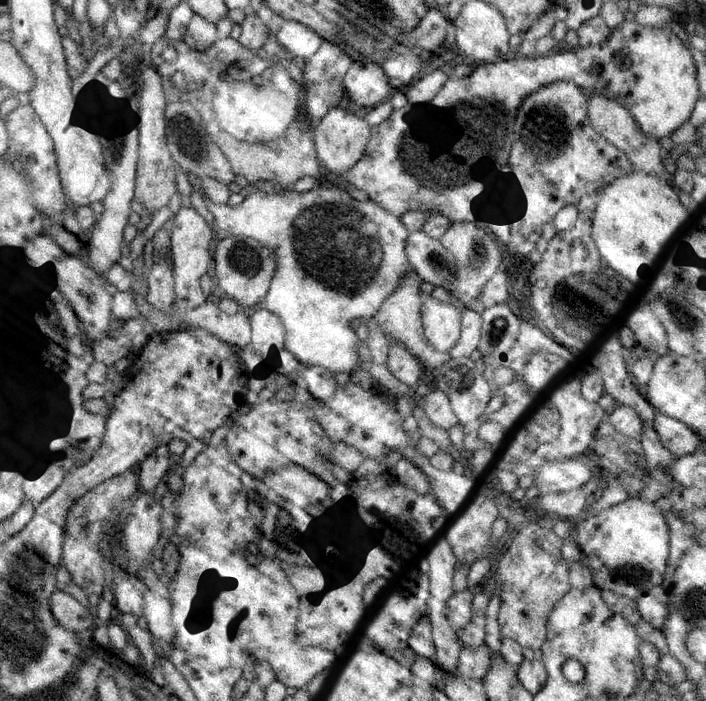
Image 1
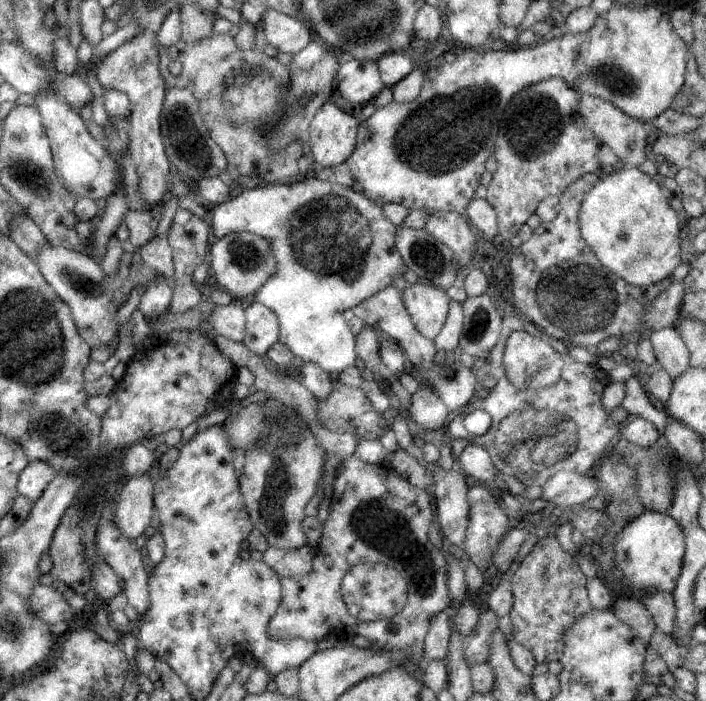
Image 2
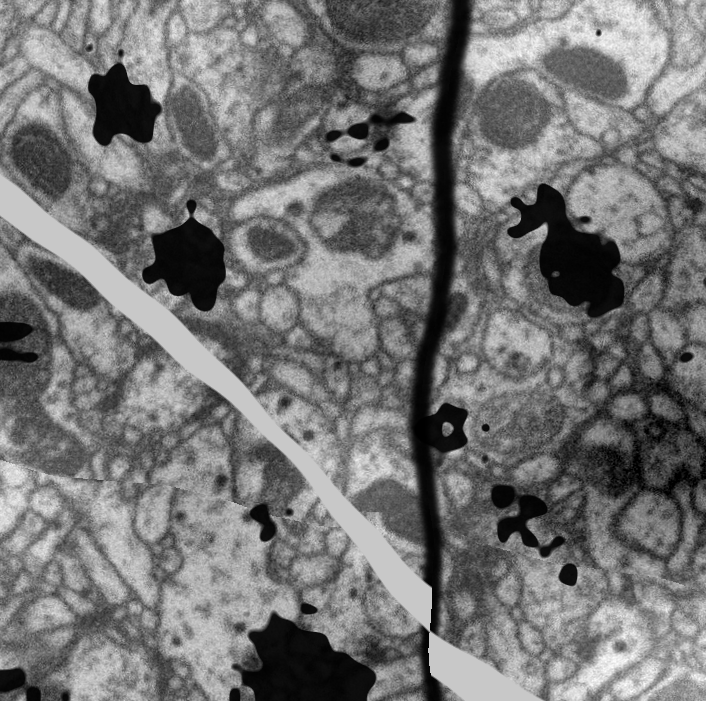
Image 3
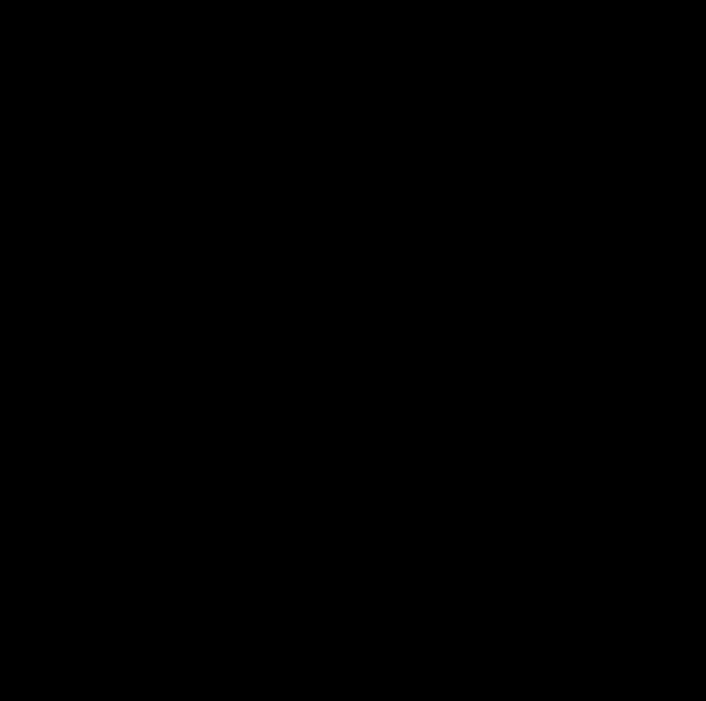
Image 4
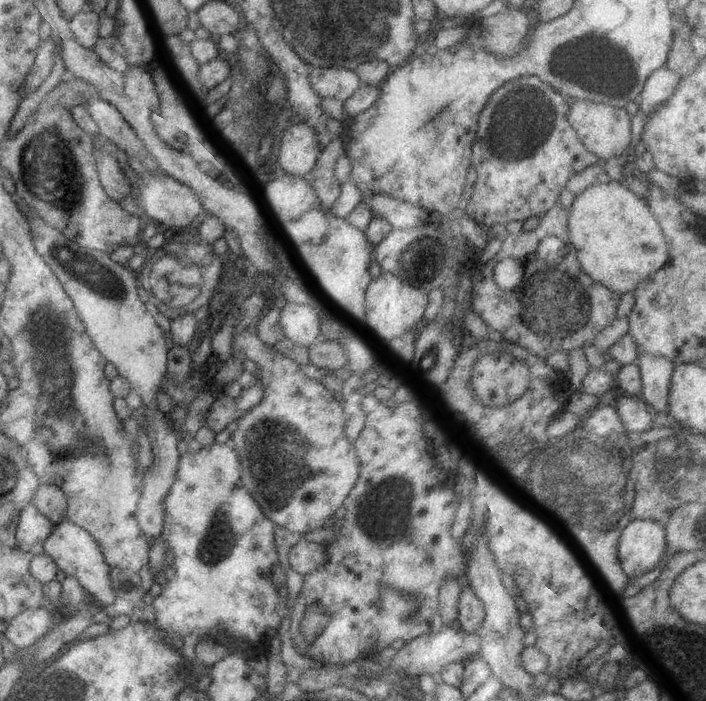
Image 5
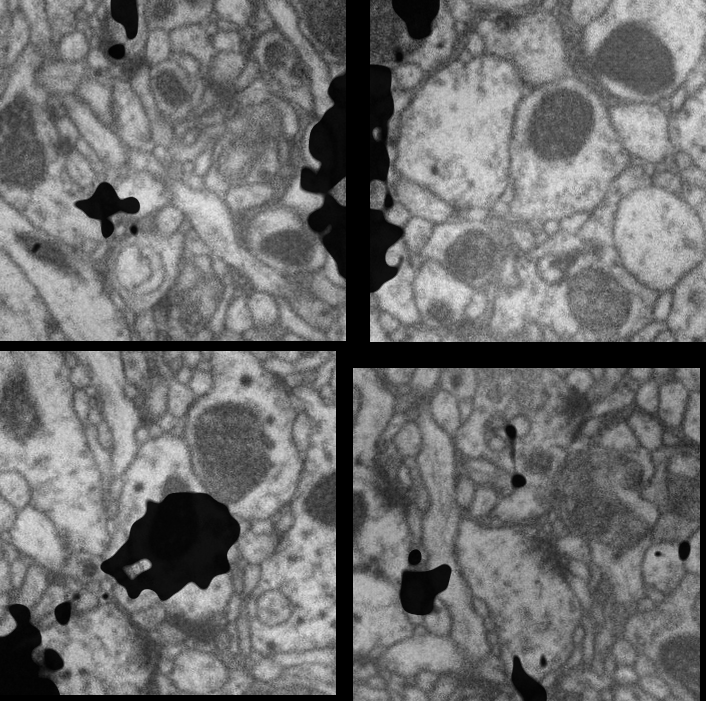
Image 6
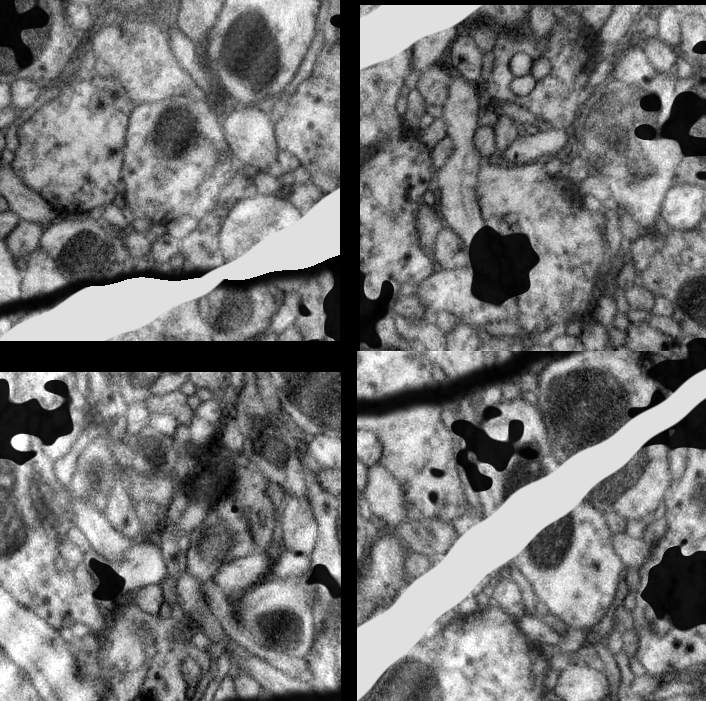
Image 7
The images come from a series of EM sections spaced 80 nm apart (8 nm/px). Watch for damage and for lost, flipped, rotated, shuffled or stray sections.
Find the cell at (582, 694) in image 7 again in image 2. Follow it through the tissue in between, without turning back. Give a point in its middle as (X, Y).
(204, 604)

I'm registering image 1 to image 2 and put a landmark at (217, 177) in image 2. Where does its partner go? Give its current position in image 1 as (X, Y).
(222, 181)

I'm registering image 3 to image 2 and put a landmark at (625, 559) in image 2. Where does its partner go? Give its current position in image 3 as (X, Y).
(614, 533)

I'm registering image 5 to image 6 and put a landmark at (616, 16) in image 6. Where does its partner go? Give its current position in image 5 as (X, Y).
(580, 16)

